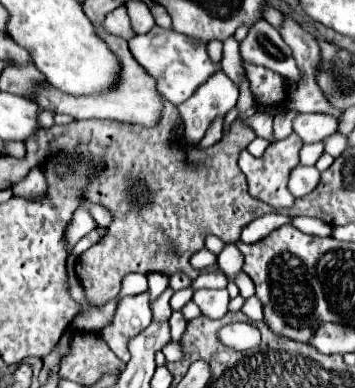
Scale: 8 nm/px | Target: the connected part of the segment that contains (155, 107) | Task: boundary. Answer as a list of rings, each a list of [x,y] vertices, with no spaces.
[[[101,31],[99,36],[105,40],[109,48],[119,56],[121,60],[121,80],[115,90],[109,94],[97,94],[97,96],[71,96],[65,92],[59,92],[57,88],[43,84],[37,90],[35,102],[41,110],[55,110],[61,114],[69,114],[75,120],[85,120],[85,118],[107,118],[107,120],[117,120],[117,122],[127,122],[127,124],[141,124],[141,126],[151,126],[159,122],[161,118],[161,108],[163,108],[163,96],[157,92],[155,80],[137,64],[133,54],[129,52],[127,40],[121,36],[113,36],[105,31]]]

